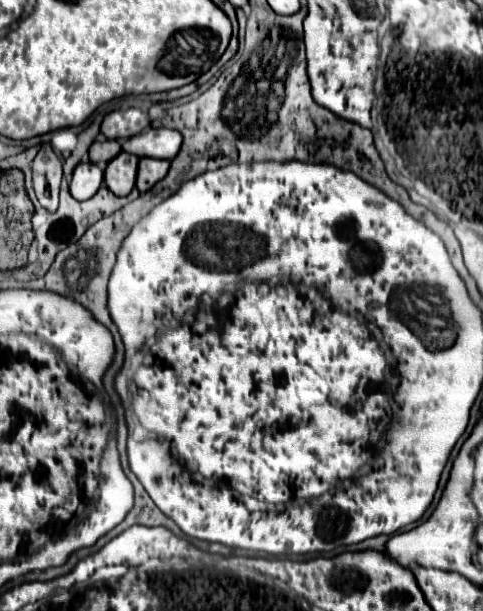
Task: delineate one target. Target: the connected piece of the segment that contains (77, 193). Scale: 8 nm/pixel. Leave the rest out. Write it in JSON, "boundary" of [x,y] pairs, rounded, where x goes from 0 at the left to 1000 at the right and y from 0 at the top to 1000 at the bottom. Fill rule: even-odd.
{"boundary":[[[164,265],[151,278],[151,295],[147,295],[147,321],[164,331],[184,327],[193,318],[201,318],[205,304],[213,298],[213,278],[193,268],[193,265]]]}

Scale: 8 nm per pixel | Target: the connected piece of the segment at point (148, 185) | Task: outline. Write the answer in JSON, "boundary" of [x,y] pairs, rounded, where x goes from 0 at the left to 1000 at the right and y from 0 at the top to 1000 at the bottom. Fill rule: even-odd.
{"boundary":[[[292,259],[288,262],[288,278],[284,278],[284,308],[288,314],[313,311],[333,291],[342,291],[350,278],[346,262],[325,262],[325,259]]]}

